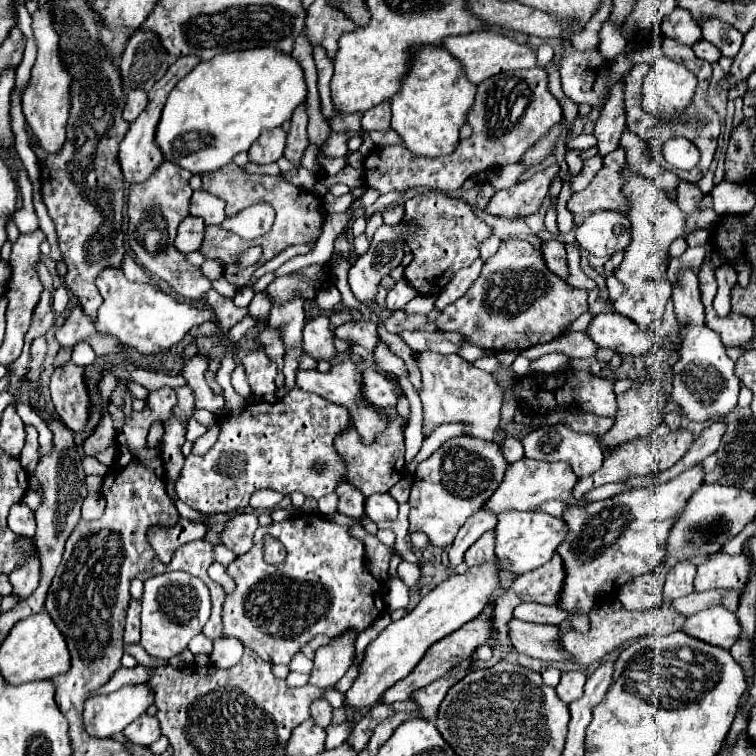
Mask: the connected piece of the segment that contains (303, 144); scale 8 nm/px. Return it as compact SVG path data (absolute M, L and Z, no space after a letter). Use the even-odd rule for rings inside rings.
M302 104L300 108L296 108L294 116L292 116L292 128L288 132L288 142L286 142L286 150L284 150L284 158L292 164L300 164L310 140L308 140L308 116L306 116L306 104Z

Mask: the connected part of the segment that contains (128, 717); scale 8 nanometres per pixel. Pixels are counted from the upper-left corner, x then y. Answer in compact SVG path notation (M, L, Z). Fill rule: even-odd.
M148 684L122 686L116 692L92 696L84 704L84 726L90 736L112 738L152 706Z

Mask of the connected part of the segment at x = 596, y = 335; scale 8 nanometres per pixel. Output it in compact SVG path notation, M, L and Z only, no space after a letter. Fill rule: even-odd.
M606 312L606 314L598 314L592 318L586 334L604 348L612 348L614 352L618 352L620 356L646 356L654 346L656 346L656 332L654 330L646 330L646 328L638 328L638 324L634 324L630 318L618 314L618 312Z

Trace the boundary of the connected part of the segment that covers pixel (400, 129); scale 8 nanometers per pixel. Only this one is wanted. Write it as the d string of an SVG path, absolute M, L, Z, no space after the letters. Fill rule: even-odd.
M424 48L414 58L414 64L410 68L408 78L404 80L402 90L394 94L390 100L392 102L392 128L402 136L404 146L414 154L430 156L430 158L450 154L460 142L458 132L466 124L470 106L474 106L474 96L476 96L476 84L470 84L470 80L466 80L466 72L462 72L462 66L458 64L458 60L454 60L454 56L450 56L450 52Z

